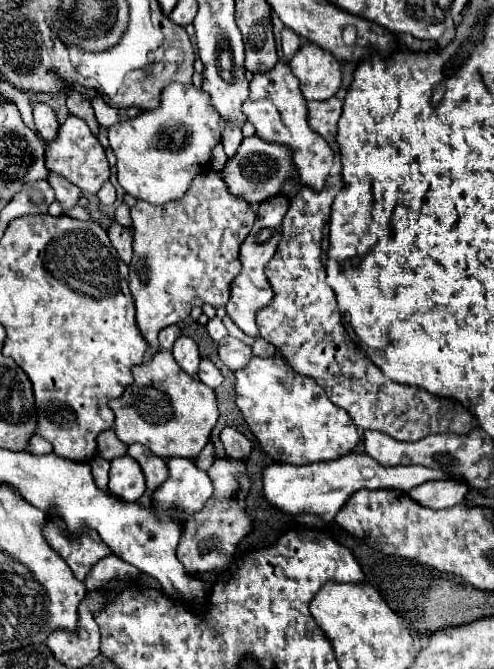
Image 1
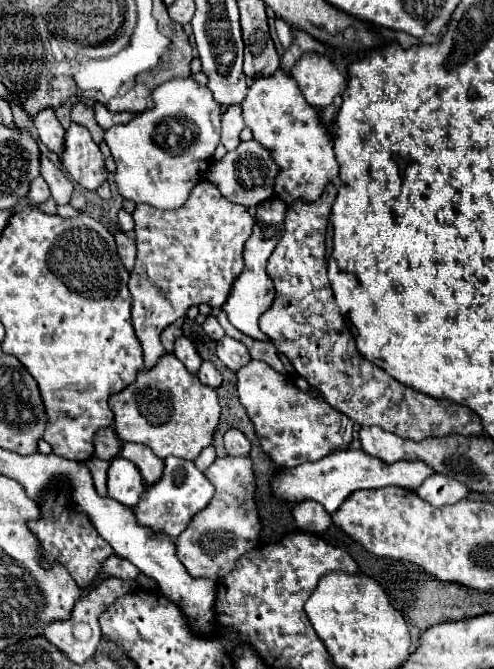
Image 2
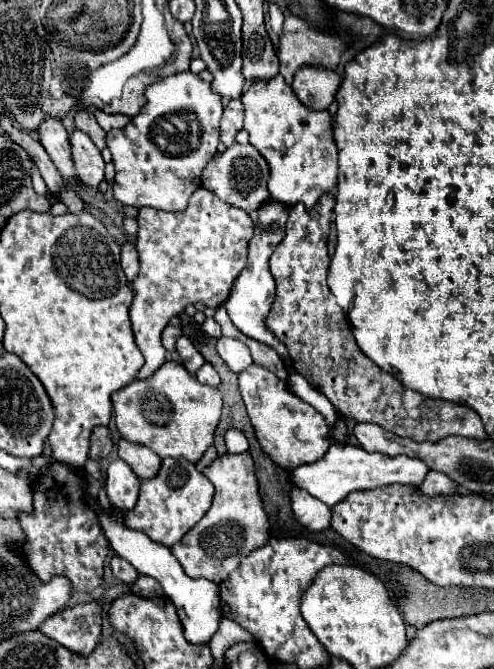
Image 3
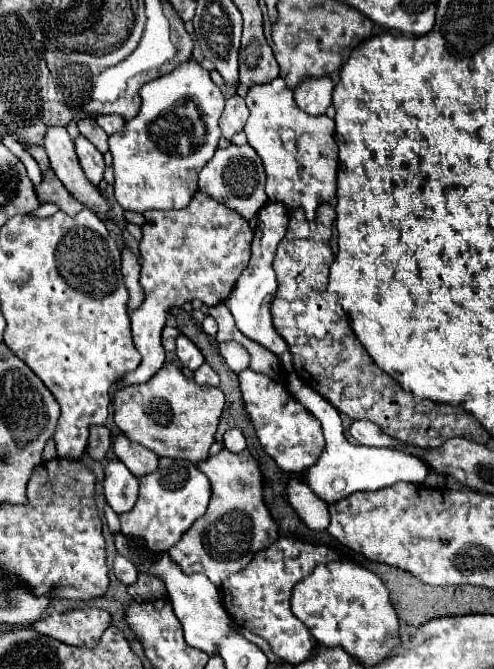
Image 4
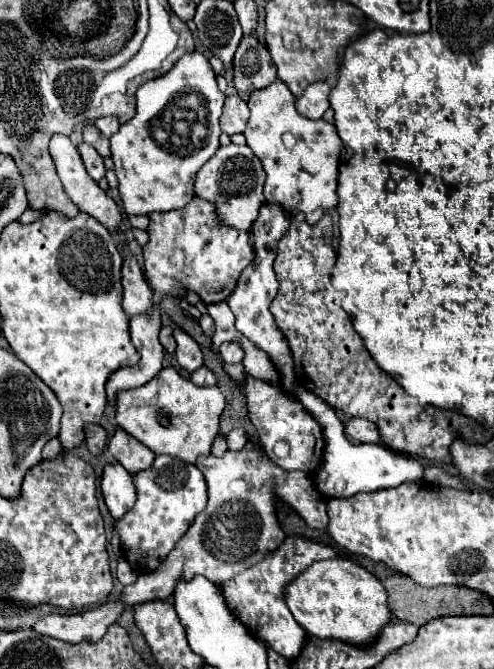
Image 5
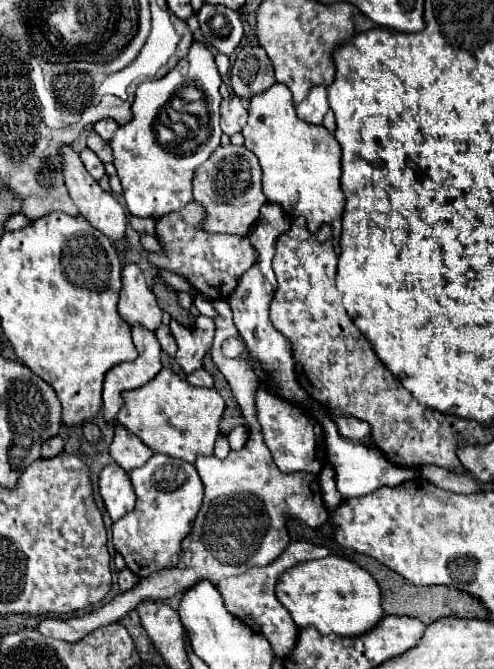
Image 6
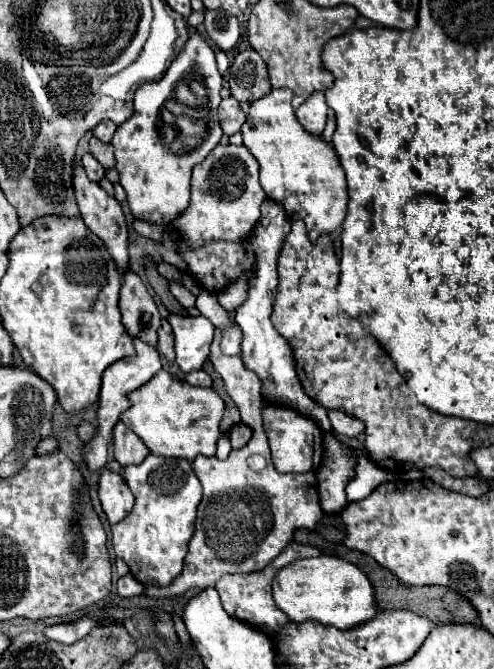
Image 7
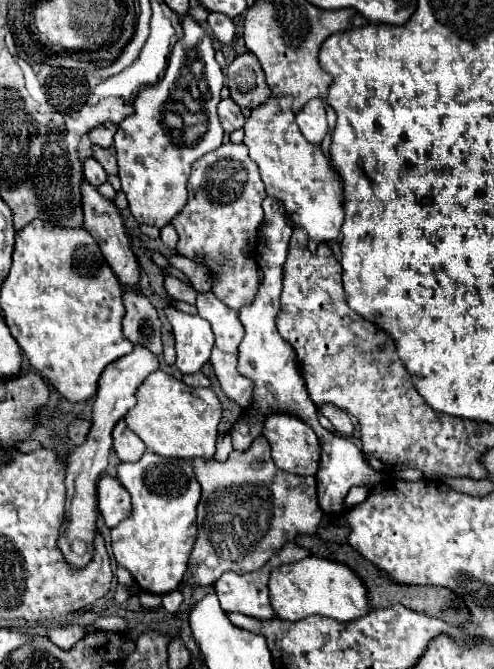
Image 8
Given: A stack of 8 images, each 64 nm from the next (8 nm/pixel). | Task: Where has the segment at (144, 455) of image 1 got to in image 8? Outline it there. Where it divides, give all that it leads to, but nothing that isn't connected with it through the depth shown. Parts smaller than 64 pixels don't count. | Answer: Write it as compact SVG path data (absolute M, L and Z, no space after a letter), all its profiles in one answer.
M124 420L116 422L112 438L114 438L114 450L122 462L136 462L146 452L144 442L130 428L126 428Z

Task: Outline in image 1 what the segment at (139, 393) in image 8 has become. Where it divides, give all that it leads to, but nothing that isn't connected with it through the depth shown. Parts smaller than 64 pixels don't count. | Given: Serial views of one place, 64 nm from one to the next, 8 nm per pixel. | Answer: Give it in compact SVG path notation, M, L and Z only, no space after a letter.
M160 350L148 362L134 366L132 374L134 374L134 382L124 390L124 394L120 398L110 400L110 404L108 404L116 416L116 422L114 422L116 436L124 444L142 444L160 458L172 458L172 456L196 458L200 454L200 450L208 444L210 432L218 420L214 390L208 388L206 384L200 384L198 378L184 374L168 350Z

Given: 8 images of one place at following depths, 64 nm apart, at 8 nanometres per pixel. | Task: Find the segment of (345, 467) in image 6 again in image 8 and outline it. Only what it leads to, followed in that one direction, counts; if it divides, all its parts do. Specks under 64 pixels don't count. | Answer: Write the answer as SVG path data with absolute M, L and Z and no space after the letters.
M354 486L354 488L350 488L344 500L345 510L352 510L352 506L362 504L362 502L368 498L368 492L370 492L370 490L364 488L364 486Z

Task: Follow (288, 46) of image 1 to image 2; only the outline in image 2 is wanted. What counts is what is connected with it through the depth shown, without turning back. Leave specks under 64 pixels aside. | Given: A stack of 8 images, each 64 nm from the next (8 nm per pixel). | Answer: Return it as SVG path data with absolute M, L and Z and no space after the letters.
M276 16L274 26L276 26L276 34L278 34L278 38L280 38L282 46L284 46L284 48L288 48L288 46L292 44L292 30L290 30L290 24L288 24L288 22L284 22L282 18L278 18L278 16Z

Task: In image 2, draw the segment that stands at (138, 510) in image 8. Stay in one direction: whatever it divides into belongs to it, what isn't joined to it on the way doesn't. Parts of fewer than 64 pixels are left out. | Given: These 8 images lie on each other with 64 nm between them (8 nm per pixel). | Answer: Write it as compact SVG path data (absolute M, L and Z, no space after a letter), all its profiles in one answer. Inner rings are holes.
M168 456L164 460L162 478L142 492L140 502L132 510L140 526L150 528L156 534L166 534L170 540L176 540L180 532L184 532L184 528L190 524L192 516L210 504L212 496L214 496L214 488L210 480L194 466L194 462L182 460L176 456ZM158 524L166 528L158 528Z

